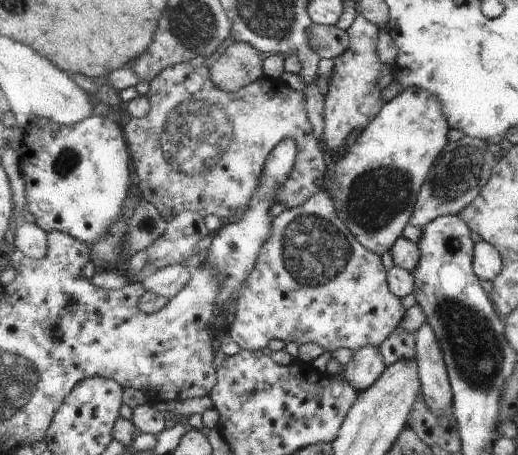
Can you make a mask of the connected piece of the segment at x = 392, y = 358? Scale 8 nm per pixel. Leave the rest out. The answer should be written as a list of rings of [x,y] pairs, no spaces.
[[[398,326],[392,335],[389,335],[389,338],[385,339],[385,342],[379,346],[383,365],[389,367],[395,365],[399,360],[411,361],[411,359],[416,359],[415,347],[414,334],[409,333],[409,329],[405,331],[405,327]]]

